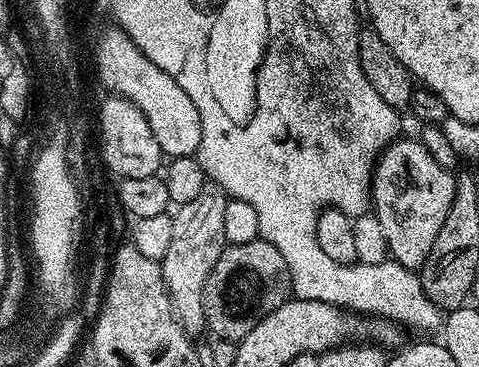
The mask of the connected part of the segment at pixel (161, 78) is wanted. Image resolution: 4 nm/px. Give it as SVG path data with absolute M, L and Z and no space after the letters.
M109 34L102 48L103 78L111 87L127 92L147 111L153 137L157 137L157 145L163 150L164 156L194 156L201 145L201 125L199 114L189 101L189 93L169 77L139 47L132 47L123 35Z

